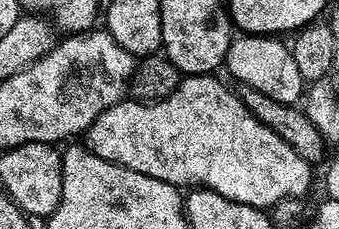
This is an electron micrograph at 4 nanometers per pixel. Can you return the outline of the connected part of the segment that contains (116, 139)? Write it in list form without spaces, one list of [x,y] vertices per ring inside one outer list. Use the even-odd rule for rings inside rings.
[[[186,75],[166,101],[149,103],[137,99],[117,101],[91,123],[84,134],[84,144],[100,159],[140,171],[179,187],[211,189],[224,199],[251,205],[263,211],[287,199],[302,199],[310,189],[311,162],[303,159],[276,131],[264,127],[232,89],[214,75]]]

